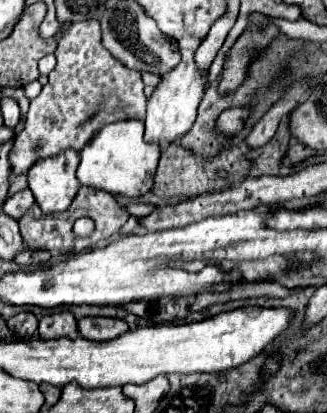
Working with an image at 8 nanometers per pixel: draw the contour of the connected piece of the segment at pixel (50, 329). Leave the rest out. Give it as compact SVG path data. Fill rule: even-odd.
M54 312L40 318L38 336L50 340L50 338L64 338L64 336L78 338L80 334L78 334L76 318L70 312Z

